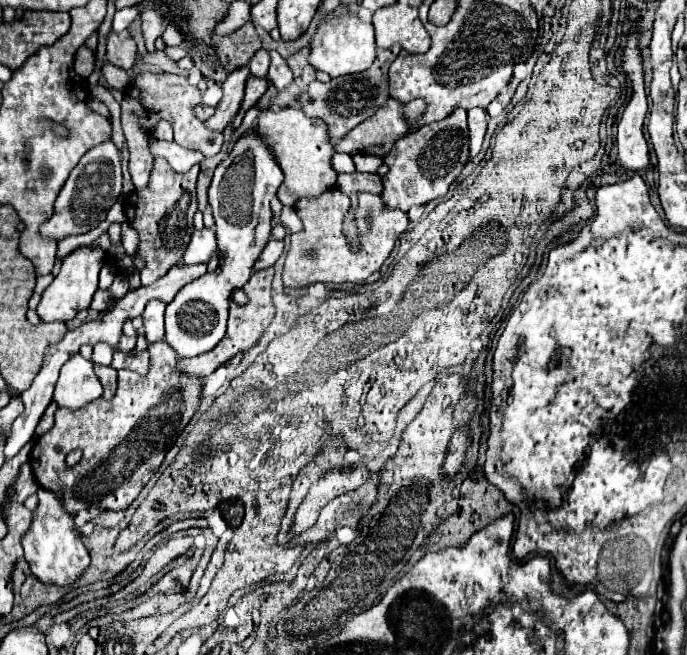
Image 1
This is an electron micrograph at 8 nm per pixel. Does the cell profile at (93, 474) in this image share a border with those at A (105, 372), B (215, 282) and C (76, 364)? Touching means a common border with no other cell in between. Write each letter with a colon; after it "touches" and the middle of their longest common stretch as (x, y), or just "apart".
A: touches (115, 389)
B: touches (172, 348)
C: touches (80, 407)

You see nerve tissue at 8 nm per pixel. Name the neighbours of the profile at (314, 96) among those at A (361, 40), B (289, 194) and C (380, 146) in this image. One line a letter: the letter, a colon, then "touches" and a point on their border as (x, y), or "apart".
A: touches (360, 71)
B: touches (321, 121)
C: touches (363, 120)

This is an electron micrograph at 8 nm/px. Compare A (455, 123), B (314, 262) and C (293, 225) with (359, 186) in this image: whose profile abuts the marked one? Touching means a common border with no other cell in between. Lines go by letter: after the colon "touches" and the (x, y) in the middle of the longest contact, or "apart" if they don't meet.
A: touches (382, 185)
B: touches (358, 195)
C: apart

